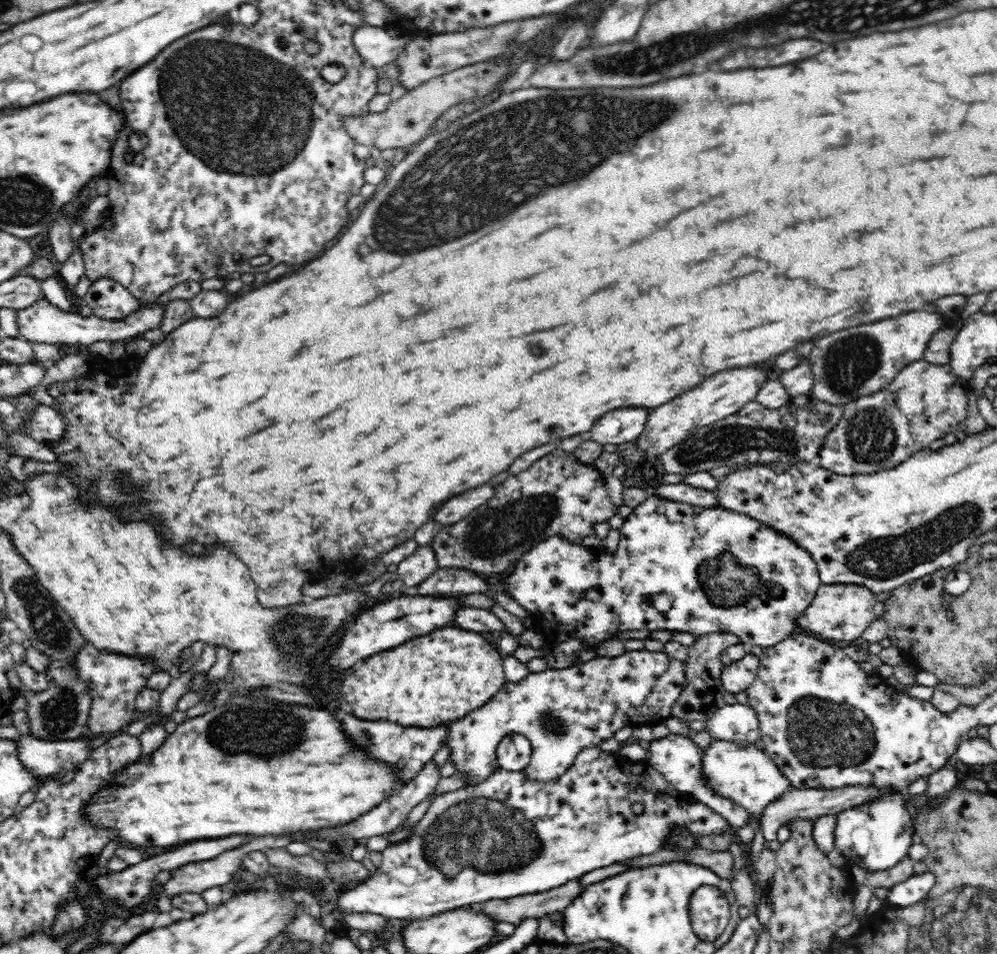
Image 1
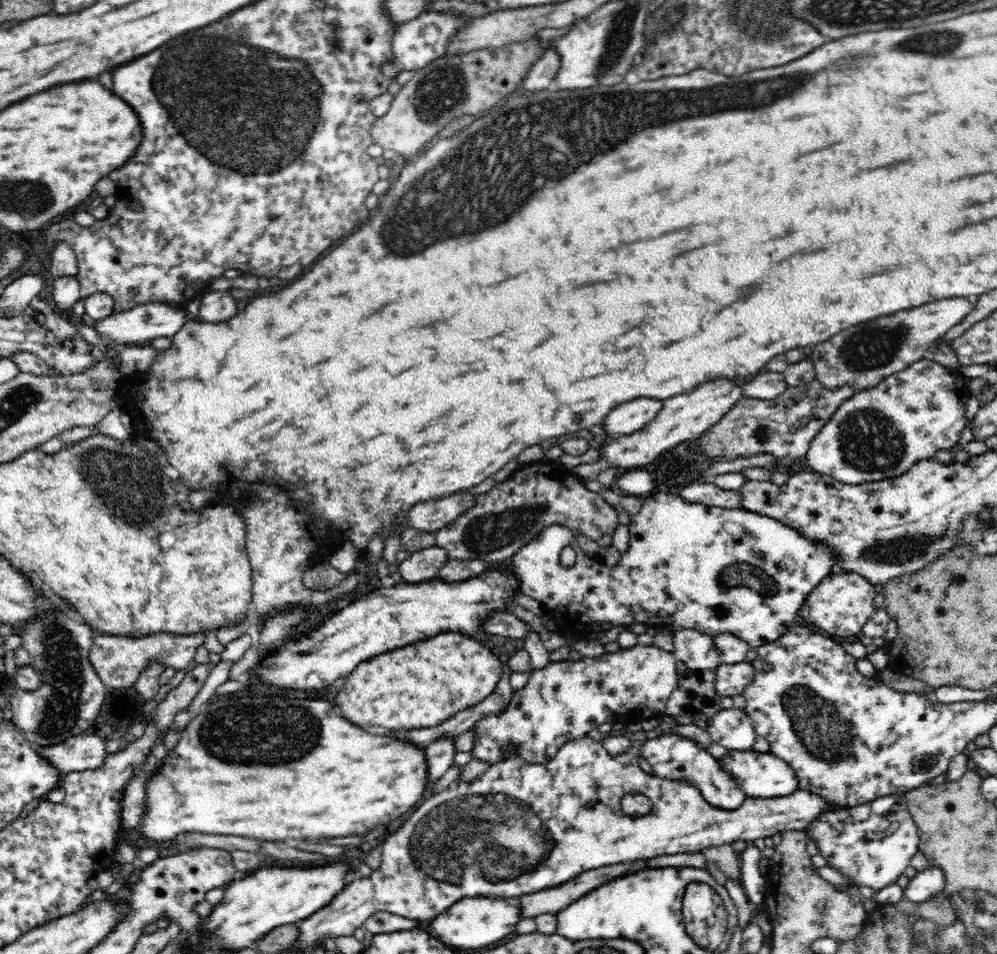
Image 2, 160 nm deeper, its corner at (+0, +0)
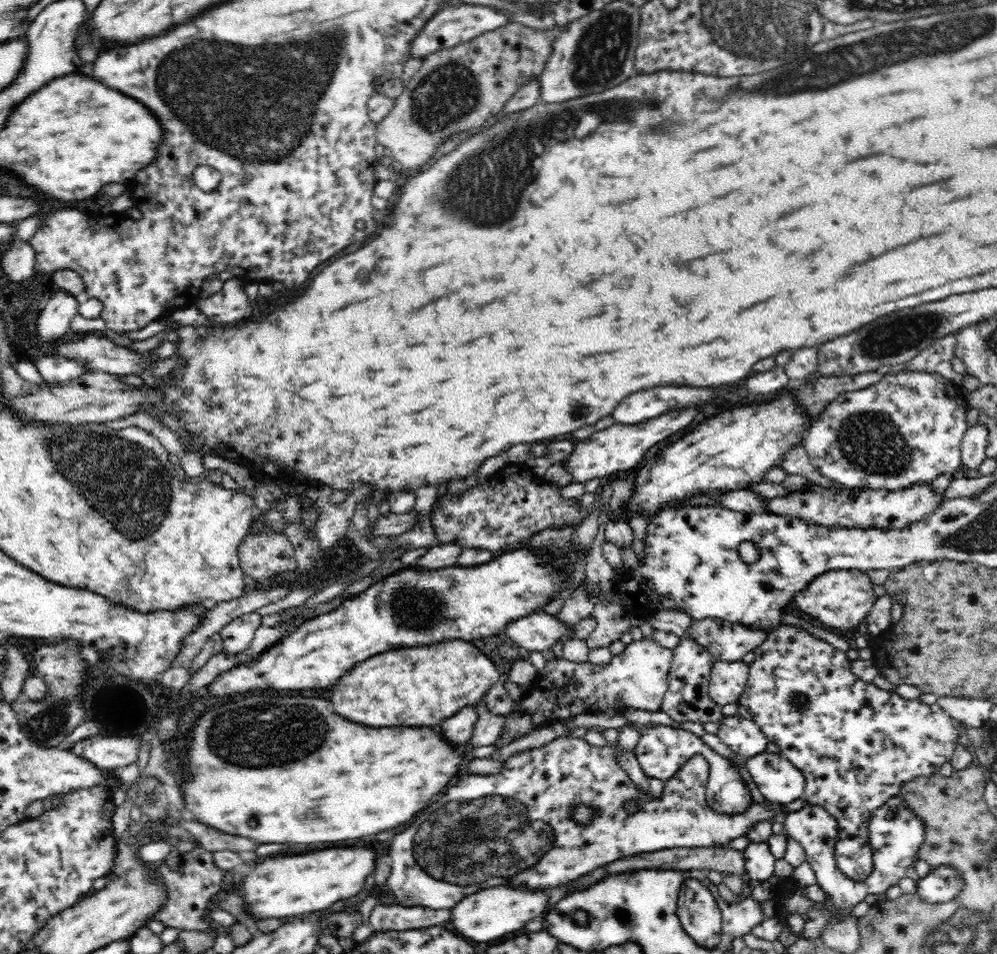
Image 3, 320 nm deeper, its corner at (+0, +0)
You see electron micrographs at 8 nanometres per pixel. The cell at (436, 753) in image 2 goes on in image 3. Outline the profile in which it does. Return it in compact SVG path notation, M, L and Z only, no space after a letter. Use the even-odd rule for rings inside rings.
M475 705L464 706L455 716L444 720L438 727L446 740L456 746L464 746L468 740L471 740L478 718Z

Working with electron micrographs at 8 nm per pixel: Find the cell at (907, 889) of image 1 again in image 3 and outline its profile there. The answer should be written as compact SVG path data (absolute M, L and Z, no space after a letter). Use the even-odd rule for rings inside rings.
M952 865L935 866L928 876L917 881L917 894L932 904L954 902L963 888L963 874Z

